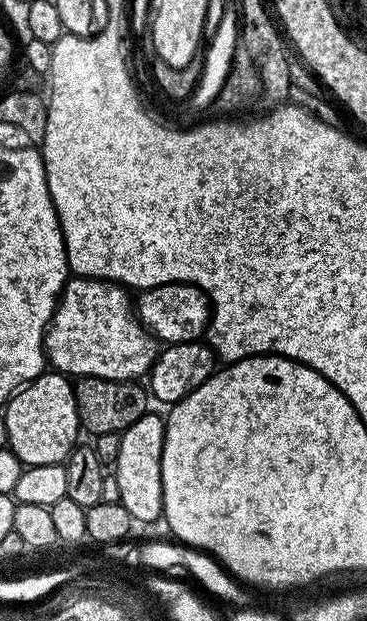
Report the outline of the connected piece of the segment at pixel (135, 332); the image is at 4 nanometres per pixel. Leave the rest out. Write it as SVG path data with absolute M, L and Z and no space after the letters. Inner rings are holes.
M67 278L66 288L46 328L44 342L49 366L67 377L95 375L105 379L141 380L158 360L160 343L142 326L130 295L121 283Z

